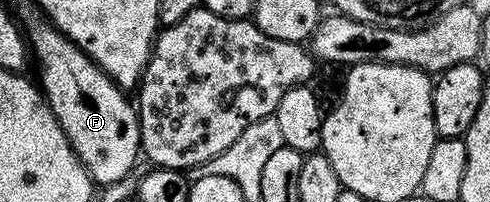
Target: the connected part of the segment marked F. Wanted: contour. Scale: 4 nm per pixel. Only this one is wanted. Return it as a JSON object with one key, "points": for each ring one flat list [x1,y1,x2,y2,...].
{"points":[[40,20,27,30,27,41,35,59,35,66,41,69,39,89,45,95,51,112,59,120,71,148,77,159,85,167,94,183,109,186,112,182,121,182,129,174,129,169,136,164,141,154,141,119,137,116,136,105,127,99,126,91,122,90,109,75,104,74,91,59,73,42,70,42,56,26,48,21]]}

